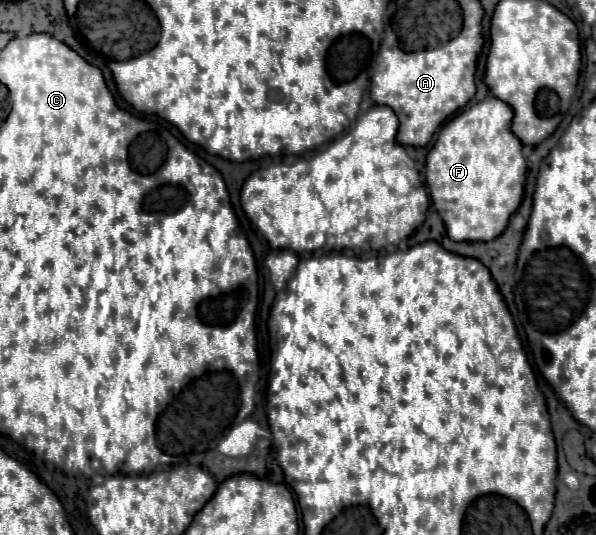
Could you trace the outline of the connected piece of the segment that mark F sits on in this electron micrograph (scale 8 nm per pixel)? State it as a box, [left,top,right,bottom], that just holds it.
[426,96,526,242]

